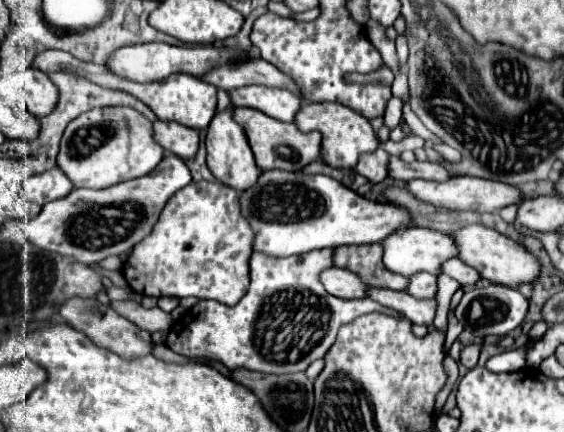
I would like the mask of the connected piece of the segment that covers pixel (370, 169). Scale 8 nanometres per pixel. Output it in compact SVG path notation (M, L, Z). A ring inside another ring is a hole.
M382 147L376 149L374 153L364 155L358 161L358 165L354 167L354 171L360 173L360 175L366 175L369 179L369 183L357 190L359 195L364 196L376 183L382 183L388 177L388 161L390 161L390 153L386 153Z

